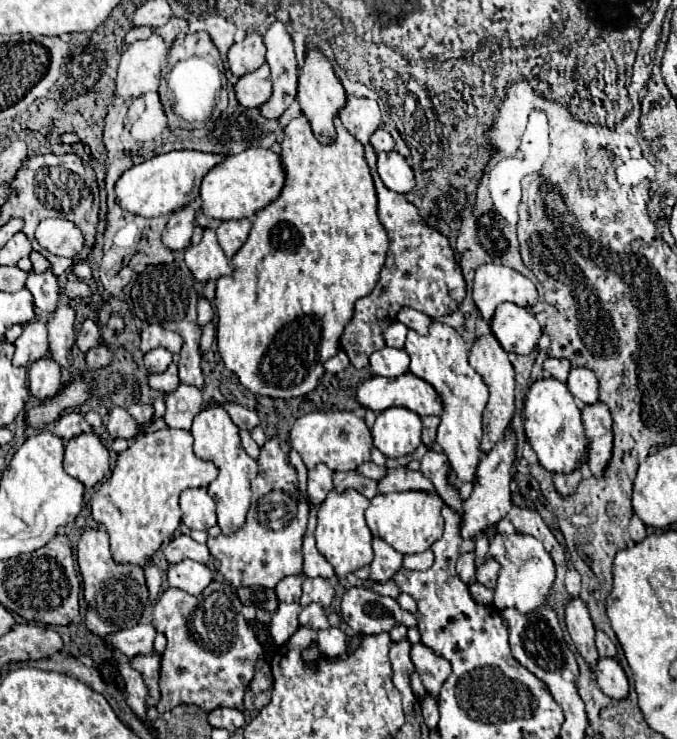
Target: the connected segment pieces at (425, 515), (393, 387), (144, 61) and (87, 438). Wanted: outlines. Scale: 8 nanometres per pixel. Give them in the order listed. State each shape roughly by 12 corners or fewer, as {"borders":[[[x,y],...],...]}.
{"borders":[[[435,491],[377,493],[373,535],[421,553],[443,535]],[[411,373],[373,377],[357,399],[371,411],[443,413],[435,387]],[[159,35],[125,49],[117,97],[157,91],[167,63]],[[95,433],[67,441],[67,475],[95,487],[109,451]]]}

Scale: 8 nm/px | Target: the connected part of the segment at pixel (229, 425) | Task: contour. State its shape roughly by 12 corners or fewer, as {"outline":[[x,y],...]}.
{"outline":[[221,403],[195,415],[195,455],[223,535],[245,523],[259,473]]}

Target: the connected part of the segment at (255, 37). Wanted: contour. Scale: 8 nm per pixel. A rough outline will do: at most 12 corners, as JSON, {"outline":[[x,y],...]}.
{"outline":[[249,33],[229,49],[235,77],[265,63],[265,43]]}

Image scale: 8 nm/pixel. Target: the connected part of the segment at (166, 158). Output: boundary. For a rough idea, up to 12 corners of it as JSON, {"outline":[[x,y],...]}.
{"outline":[[169,151],[127,169],[123,209],[159,217],[199,197],[225,157]]}

